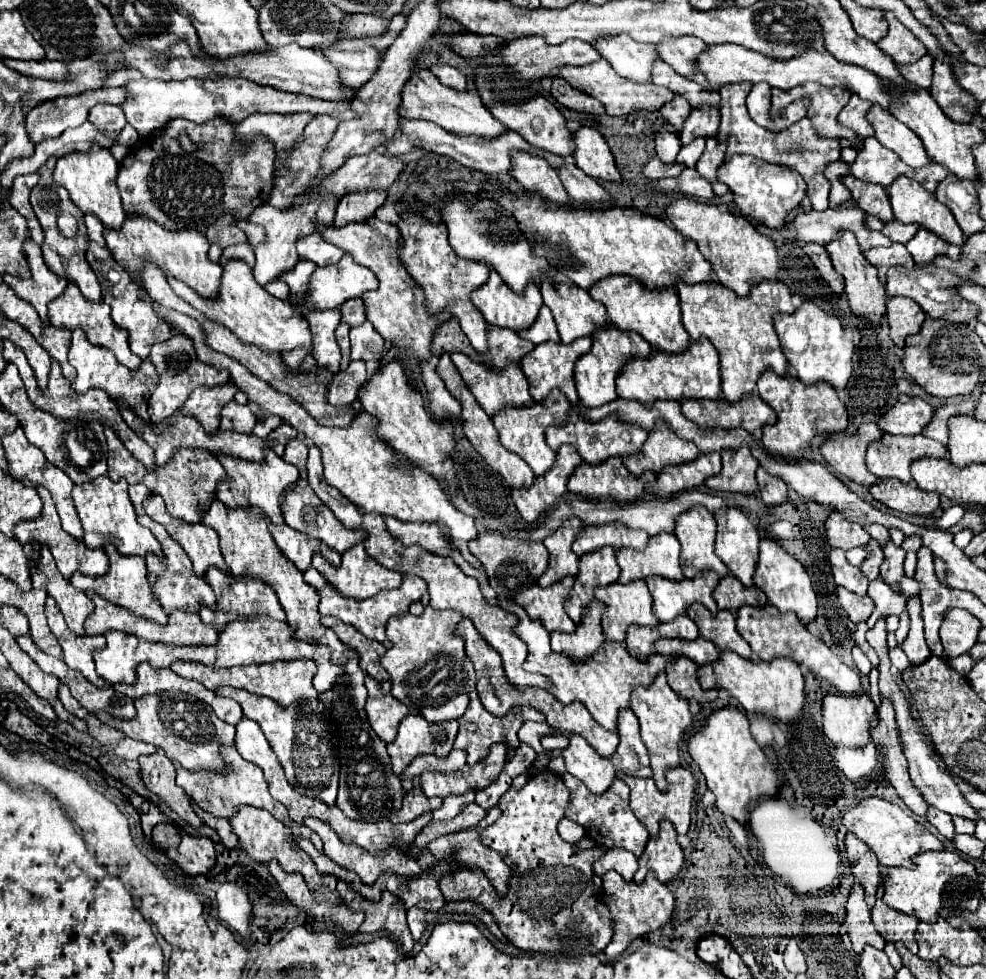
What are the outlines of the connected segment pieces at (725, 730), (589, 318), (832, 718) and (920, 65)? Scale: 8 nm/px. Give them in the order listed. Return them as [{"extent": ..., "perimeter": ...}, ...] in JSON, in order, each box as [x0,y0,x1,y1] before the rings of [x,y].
[{"extent":[689,707,777,823],"perimeter":[[[723,707],[719,711],[713,711],[707,717],[705,727],[691,735],[689,755],[705,775],[707,787],[715,793],[717,809],[723,815],[735,817],[739,823],[745,823],[745,813],[751,801],[763,795],[771,797],[777,793],[777,775],[763,755],[763,749],[751,737],[749,721],[739,709]]]},{"extent":[541,279,607,343],"perimeter":[[[555,279],[555,281],[557,281],[557,285],[549,285],[549,281],[541,281],[541,283],[545,283],[545,285],[541,285],[541,295],[543,295],[543,303],[551,309],[553,317],[555,317],[559,337],[561,337],[563,343],[571,343],[577,337],[585,337],[585,335],[591,335],[597,329],[607,327],[605,305],[601,305],[595,299],[591,299],[585,289],[577,287],[571,281],[565,281],[565,279],[563,281]]]},{"extent":[823,695,877,747],"perimeter":[[[835,695],[823,699],[823,733],[845,747],[861,747],[869,741],[869,729],[877,723],[877,707],[865,695]]]},{"extent":[899,55,933,89],"perimeter":[[[925,55],[925,57],[921,57],[917,63],[899,65],[899,71],[901,71],[901,75],[903,75],[907,81],[911,81],[911,83],[923,87],[923,89],[929,89],[929,85],[931,85],[931,75],[933,75],[931,65],[933,65],[933,59],[931,59],[929,55]]]}]

